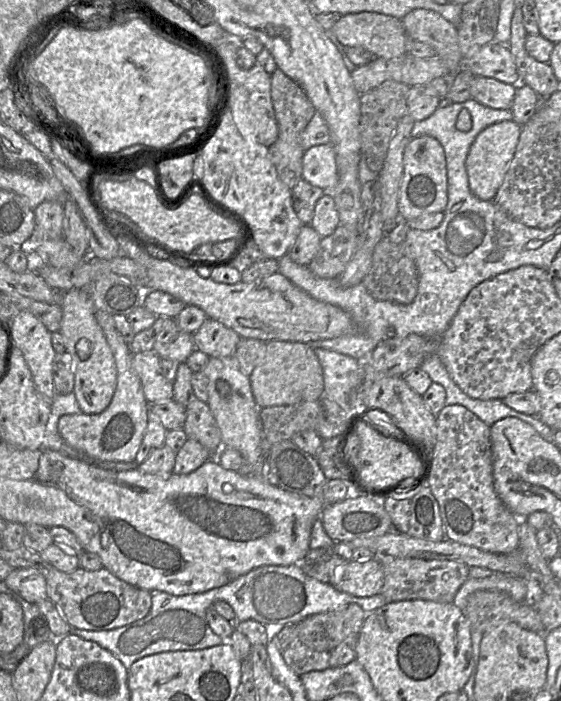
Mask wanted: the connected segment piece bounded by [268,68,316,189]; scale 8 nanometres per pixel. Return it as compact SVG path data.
M277 68L271 74L270 91L278 126L278 137L268 147L268 157L275 166L280 180L292 189L302 178L302 159L305 151L300 144L300 135L316 110L302 87L289 78L281 69Z

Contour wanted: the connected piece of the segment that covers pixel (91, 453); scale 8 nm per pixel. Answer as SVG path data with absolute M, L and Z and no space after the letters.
M96 309L95 317L116 363L116 389L111 403L103 412L94 415L84 413L63 415L58 421L58 432L68 446L92 462L133 462L147 428L150 404L145 399L140 379L133 369L133 353L117 330L113 315L105 310Z

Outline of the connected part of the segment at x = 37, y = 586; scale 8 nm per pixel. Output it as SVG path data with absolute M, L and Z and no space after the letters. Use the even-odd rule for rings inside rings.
M14 568L3 580L6 586L30 603L47 599L46 580L36 568Z

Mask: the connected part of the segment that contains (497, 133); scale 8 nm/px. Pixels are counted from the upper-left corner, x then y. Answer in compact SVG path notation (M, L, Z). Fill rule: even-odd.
M514 120L498 122L482 130L472 143L465 165L469 188L480 200L492 201L495 198L514 157L521 128Z

